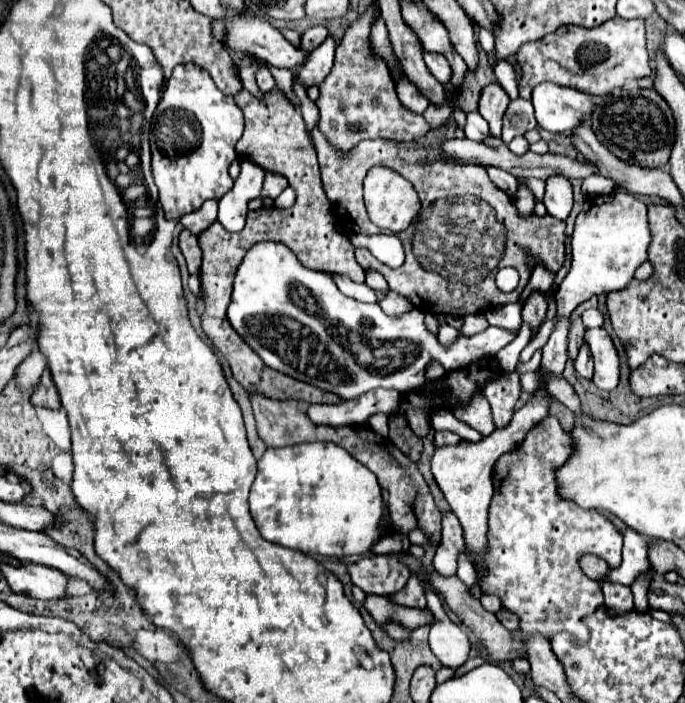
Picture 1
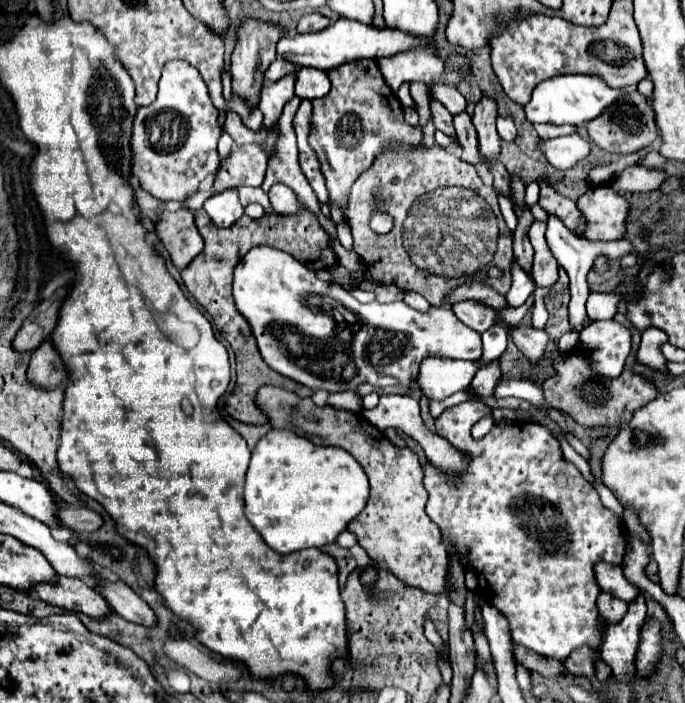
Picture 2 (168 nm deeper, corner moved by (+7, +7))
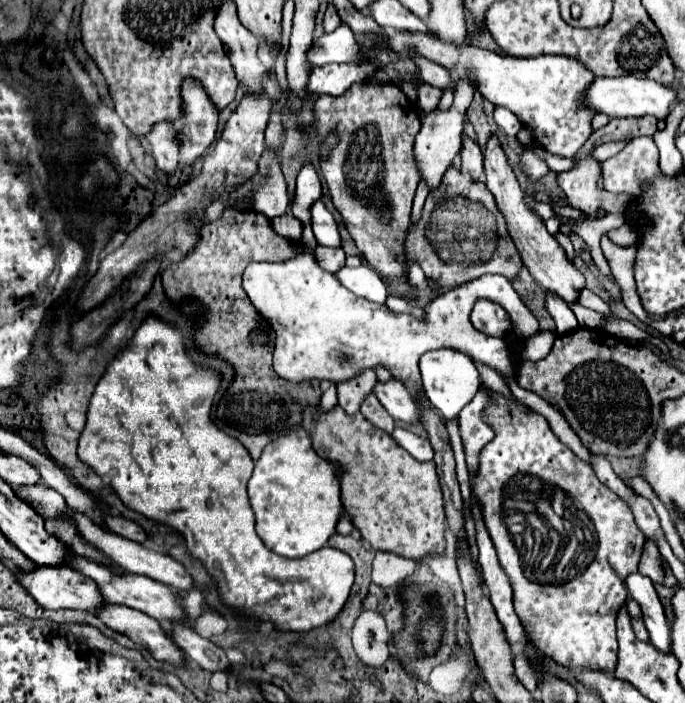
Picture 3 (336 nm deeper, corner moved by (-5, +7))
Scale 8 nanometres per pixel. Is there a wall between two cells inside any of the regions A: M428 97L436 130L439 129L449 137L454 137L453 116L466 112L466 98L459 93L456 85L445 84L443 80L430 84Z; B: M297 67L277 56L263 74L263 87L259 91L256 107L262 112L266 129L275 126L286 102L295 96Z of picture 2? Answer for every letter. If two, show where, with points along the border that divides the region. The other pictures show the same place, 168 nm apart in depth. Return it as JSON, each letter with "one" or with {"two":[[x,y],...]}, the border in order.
{"A":{"two":[[429,89],[432,96],[453,115]]},"B":{"two":[[295,73],[286,73],[274,81],[263,82]]}}

